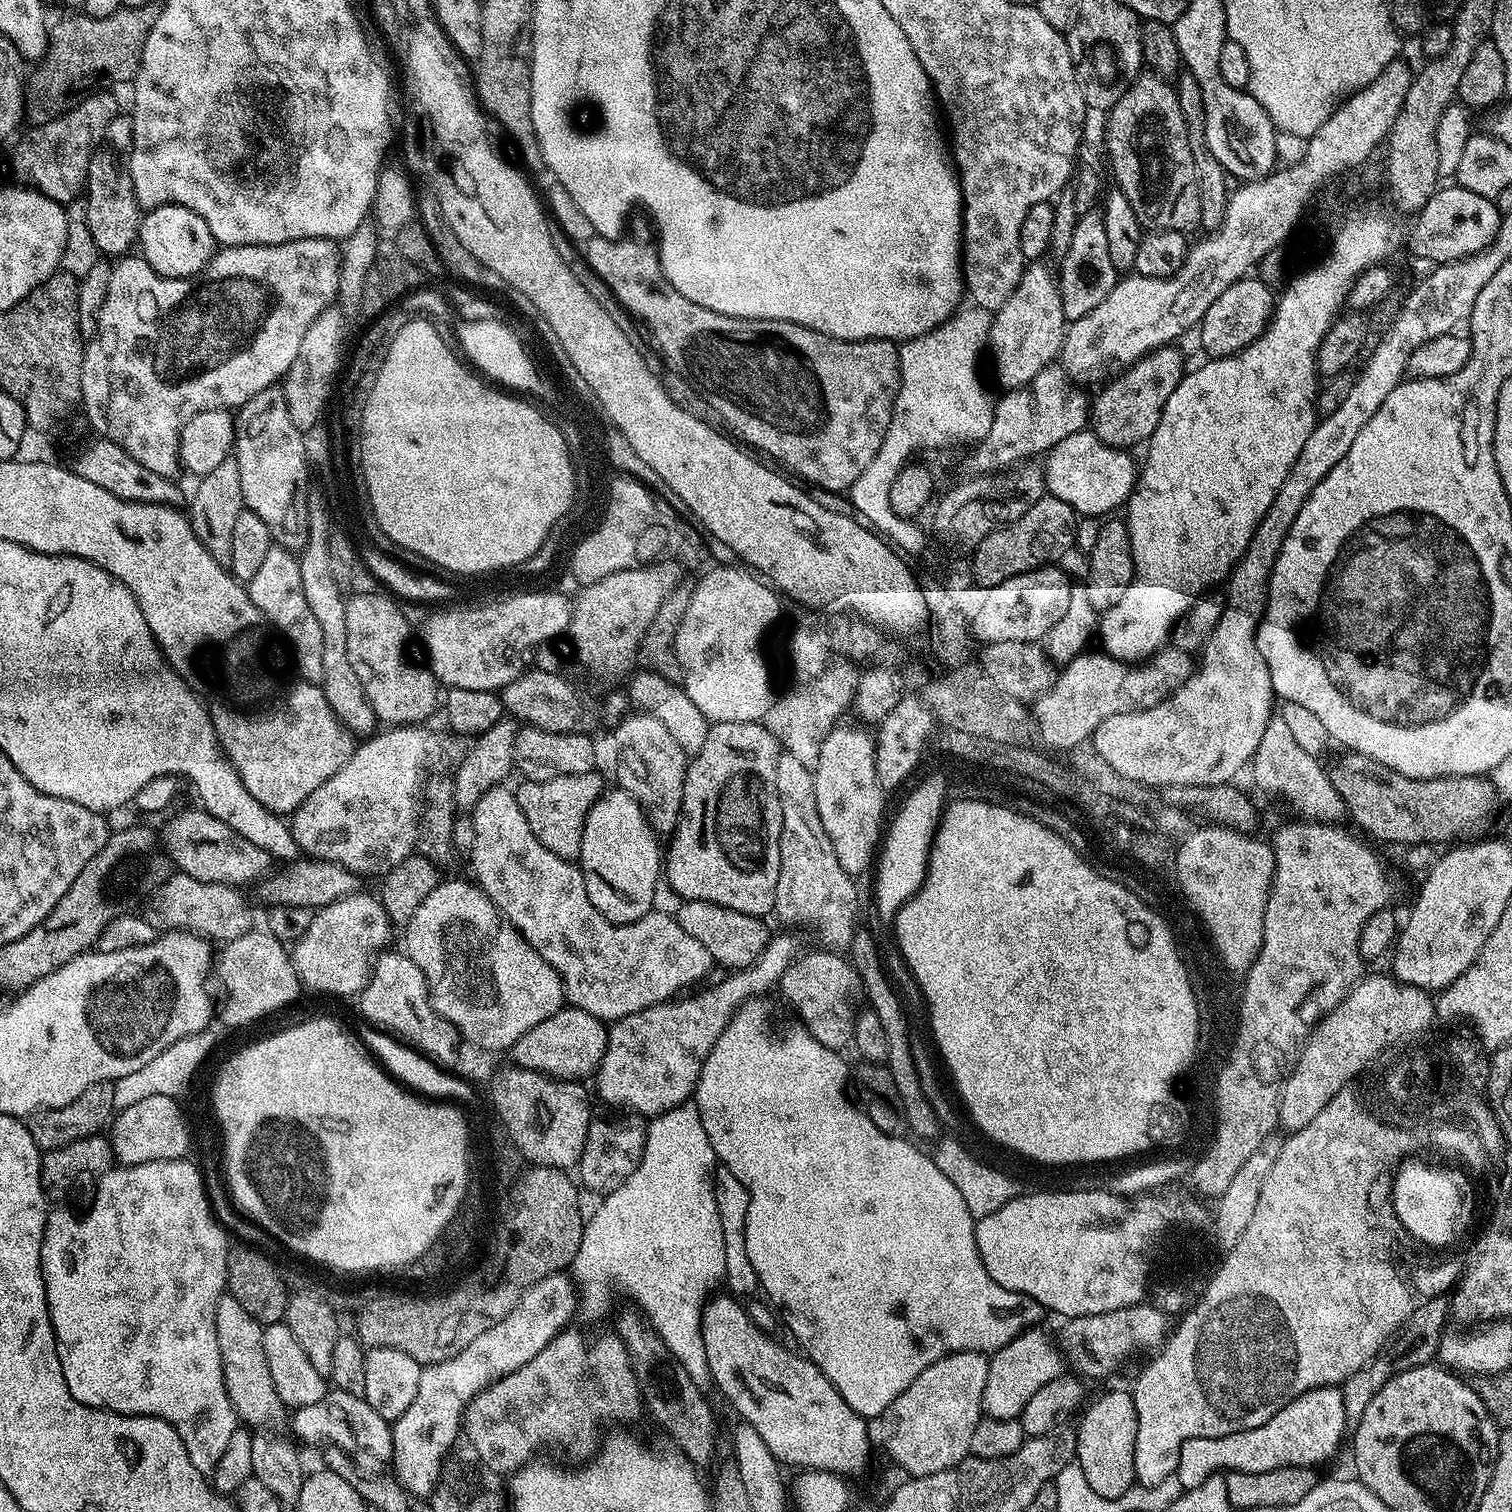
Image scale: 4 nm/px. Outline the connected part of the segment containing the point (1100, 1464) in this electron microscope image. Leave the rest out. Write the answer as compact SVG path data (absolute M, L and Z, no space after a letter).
M1127 1389L1110 1390L1090 1404L1083 1409L1076 1425L1075 1461L1096 1494L1119 1500L1135 1483L1133 1462L1138 1430L1137 1407Z

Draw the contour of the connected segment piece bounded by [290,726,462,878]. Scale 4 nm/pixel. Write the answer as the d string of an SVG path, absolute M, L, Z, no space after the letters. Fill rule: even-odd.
M392 726L380 731L369 735L365 744L357 743L346 766L326 778L290 816L292 837L305 857L341 864L361 878L383 877L416 852L424 763L428 760L430 767L444 768L455 765L462 755L459 739L431 732L428 726Z

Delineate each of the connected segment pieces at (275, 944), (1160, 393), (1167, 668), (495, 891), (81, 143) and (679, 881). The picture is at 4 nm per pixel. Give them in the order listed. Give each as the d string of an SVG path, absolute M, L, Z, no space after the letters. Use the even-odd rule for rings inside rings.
M250 930L227 941L214 960L214 976L224 987L224 1005L219 1005L218 1016L232 1028L252 1024L287 1004L292 1004L302 993L300 976L290 959L286 944L267 930Z
M1165 346L1141 356L1121 372L1124 373L1114 377L1091 401L1090 431L1106 446L1132 450L1135 444L1143 445L1154 434L1158 418L1162 418L1162 410L1186 374L1186 367L1176 346Z
M1165 646L1155 656L1149 656L1148 659L1139 662L1115 660L1103 650L1092 651L1085 650L1079 656L1067 661L1059 669L1052 689L1038 696L1034 713L1037 718L1040 744L1042 742L1048 748L1062 748L1062 750L1077 747L1085 743L1097 726L1106 722L1106 718L1114 718L1114 714L1130 714L1158 706L1168 696L1175 694L1192 677L1194 671L1193 657L1175 646Z
M511 787L486 790L470 815L474 824L471 875L475 883L492 899L504 919L518 929L522 938L526 938L526 942L530 942L530 946L534 946L534 950L538 950L538 954L542 954L557 972L571 1007L586 1010L586 1014L605 1022L620 1020L655 1004L671 1001L677 994L688 990L683 988L698 983L712 972L714 962L710 954L706 954L706 949L678 926L675 915L668 913L667 916L653 910L629 924L615 924L598 914L594 902L590 902L586 894L586 882L579 867L573 861L558 858L558 854L546 850L546 846L534 838L534 830L530 830L530 822L526 822L526 814L522 814Z
M97 90L91 96L85 96L76 107L69 108L66 114L27 129L29 132L17 142L12 152L12 172L21 185L34 188L65 206L73 203L79 192L81 195L85 191L92 153L106 134L106 126L110 126L118 114L116 100L108 92L111 91Z
M761 722L713 723L708 729L702 748L689 759L680 822L666 844L662 872L666 884L680 895L681 901L701 900L738 910L738 914L767 917L774 909L774 890L778 886L780 869L780 835L782 810L774 770L782 747Z

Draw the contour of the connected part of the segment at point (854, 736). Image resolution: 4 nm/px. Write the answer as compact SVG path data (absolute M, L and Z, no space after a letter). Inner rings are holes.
M843 724L832 729L821 743L817 768L812 773L814 802L818 802L818 818L822 818L822 826L842 870L856 878L859 872L873 867L885 823L886 792L876 776L876 740L873 733L871 736L852 724Z

